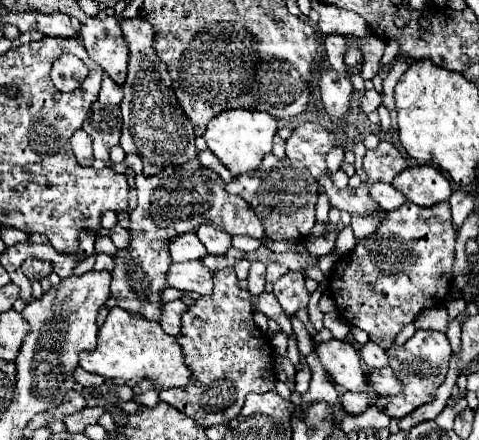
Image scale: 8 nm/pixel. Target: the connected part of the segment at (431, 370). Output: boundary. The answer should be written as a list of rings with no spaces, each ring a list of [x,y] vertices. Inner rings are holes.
[[[418,329],[414,333],[414,337],[408,339],[398,349],[400,349],[400,363],[402,365],[398,369],[392,369],[392,371],[394,371],[394,375],[398,375],[398,379],[402,379],[404,391],[394,395],[394,397],[372,397],[372,405],[376,405],[382,413],[386,413],[392,419],[402,419],[404,415],[412,413],[416,407],[434,401],[436,389],[446,379],[448,361],[450,361],[450,355],[452,355],[448,337],[444,333],[426,331],[426,329]],[[404,367],[410,367],[410,369],[404,369]]]

